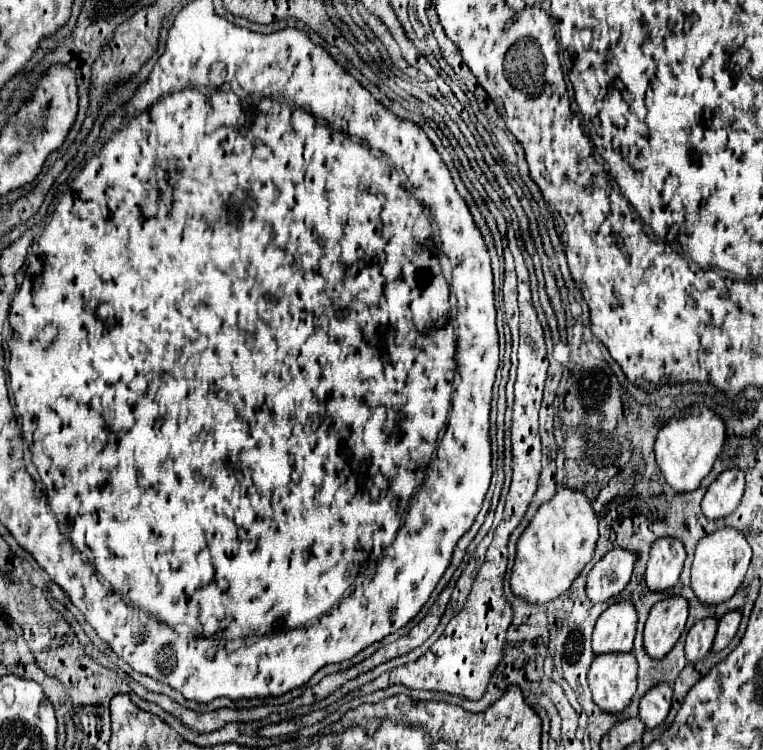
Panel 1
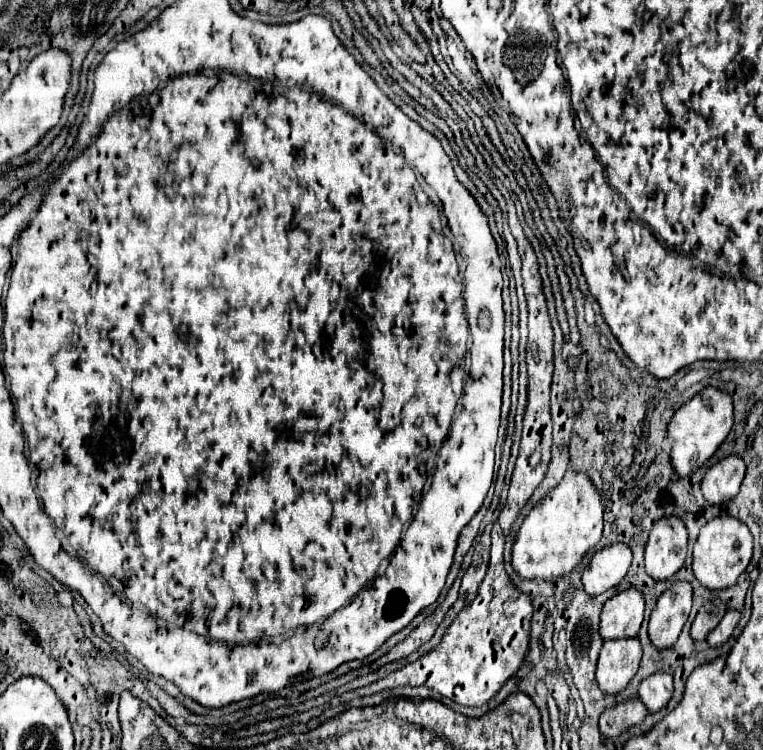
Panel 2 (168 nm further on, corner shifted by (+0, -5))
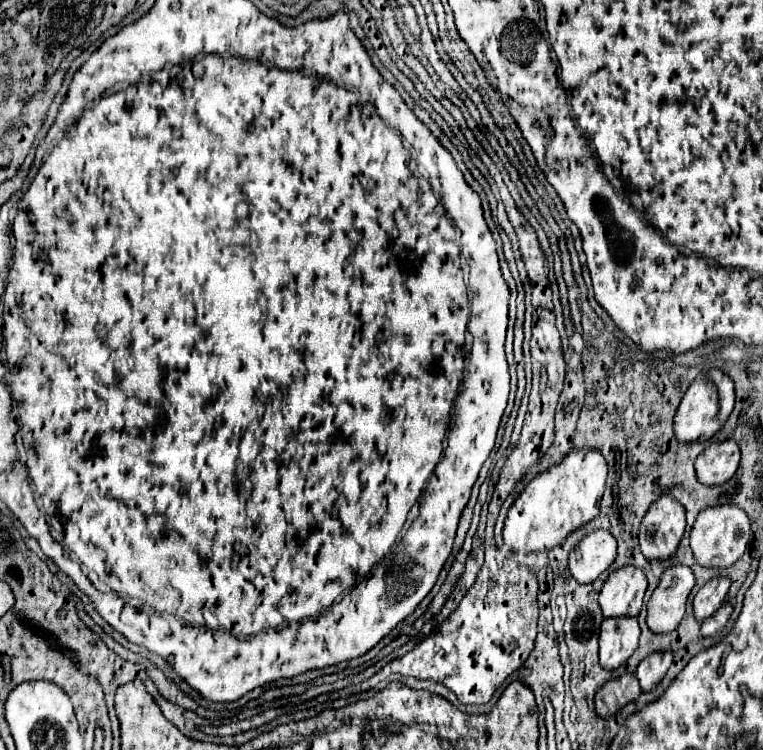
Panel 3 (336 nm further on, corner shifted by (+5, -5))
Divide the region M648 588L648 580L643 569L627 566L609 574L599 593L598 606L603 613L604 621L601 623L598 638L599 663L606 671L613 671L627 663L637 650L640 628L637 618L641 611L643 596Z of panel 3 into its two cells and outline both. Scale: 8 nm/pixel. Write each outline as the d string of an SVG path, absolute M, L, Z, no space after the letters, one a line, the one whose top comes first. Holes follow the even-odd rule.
M627 566L610 573L598 597L604 619L638 618L647 588L643 569Z
M609 618L601 623L598 658L603 669L613 671L632 658L640 638L637 622L637 618Z

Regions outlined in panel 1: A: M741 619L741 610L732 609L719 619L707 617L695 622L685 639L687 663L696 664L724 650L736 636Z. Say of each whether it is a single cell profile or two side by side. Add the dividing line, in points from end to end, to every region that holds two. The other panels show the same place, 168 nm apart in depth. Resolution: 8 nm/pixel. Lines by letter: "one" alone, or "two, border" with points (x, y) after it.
A: two, border (717, 619), (715, 636), (710, 650), (711, 653)

